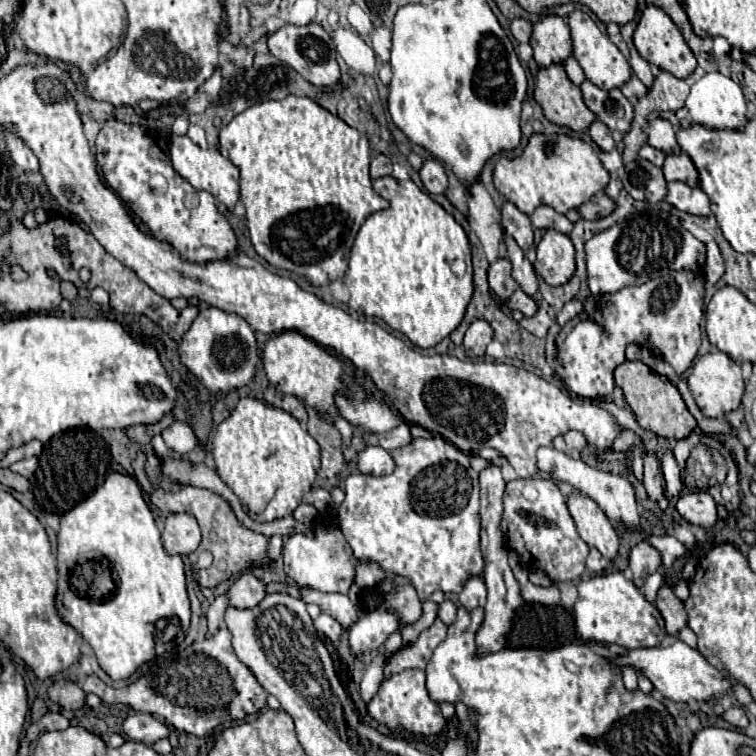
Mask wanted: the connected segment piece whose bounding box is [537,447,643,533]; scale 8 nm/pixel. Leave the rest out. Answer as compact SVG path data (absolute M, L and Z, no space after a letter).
M541 447L537 451L537 467L541 473L549 473L553 479L565 481L573 487L577 487L579 491L583 491L585 495L589 495L611 521L623 523L629 531L643 531L641 523L639 523L639 515L637 515L637 505L635 505L635 493L633 493L633 485L629 479L619 477L619 475L611 475L607 471L599 471L591 465L587 465L583 459L567 455L557 451L555 447Z

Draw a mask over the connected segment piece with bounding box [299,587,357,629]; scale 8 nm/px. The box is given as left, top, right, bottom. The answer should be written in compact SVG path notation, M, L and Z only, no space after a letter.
M299 587L299 591L301 591L301 599L305 603L317 603L321 607L321 611L327 611L329 615L333 615L343 625L343 629L349 629L357 621L355 605L351 603L351 599L347 595L323 593L323 591L309 589L309 587Z

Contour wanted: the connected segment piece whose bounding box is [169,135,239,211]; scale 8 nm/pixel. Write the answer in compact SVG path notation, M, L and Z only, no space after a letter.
M171 135L169 153L171 153L175 171L181 177L185 177L195 189L209 191L229 211L235 209L235 205L239 201L239 167L231 159L223 157L217 149L201 149L189 137L179 137L179 135Z

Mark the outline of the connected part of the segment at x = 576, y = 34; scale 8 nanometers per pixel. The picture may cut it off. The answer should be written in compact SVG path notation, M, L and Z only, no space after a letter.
M573 11L565 19L569 29L571 29L571 39L573 39L573 57L579 61L581 69L585 71L585 77L597 85L599 89L615 89L621 87L629 77L631 77L631 67L627 59L621 55L617 45L611 43L611 39L599 31L595 21L583 13L583 11Z

